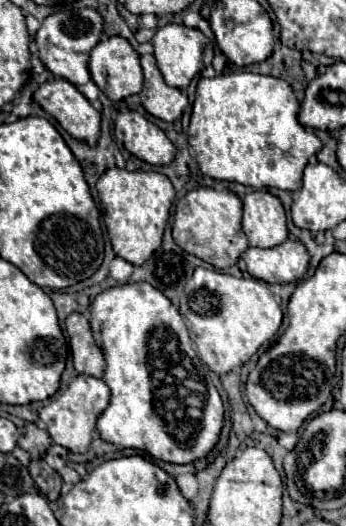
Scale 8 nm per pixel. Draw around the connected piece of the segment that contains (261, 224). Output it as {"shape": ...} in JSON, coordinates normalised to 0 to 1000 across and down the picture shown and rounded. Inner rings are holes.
{"shape":[[[731,363],[702,378],[702,439],[725,470],[795,470],[835,447],[818,386],[777,363]]]}

